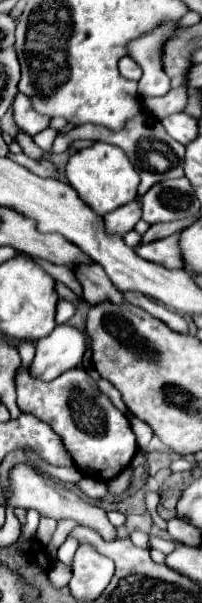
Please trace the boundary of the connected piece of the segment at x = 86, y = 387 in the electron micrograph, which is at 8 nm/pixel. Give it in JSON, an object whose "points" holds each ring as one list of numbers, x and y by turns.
{"points":[[83,368,67,370,47,384,33,380,29,370,23,370,17,376,17,406,23,412,47,422,61,436,75,466,87,476,111,480,115,476,107,474,123,472,137,454,137,442,131,432,129,418,113,406,113,402,97,388,97,382,91,380]]}

